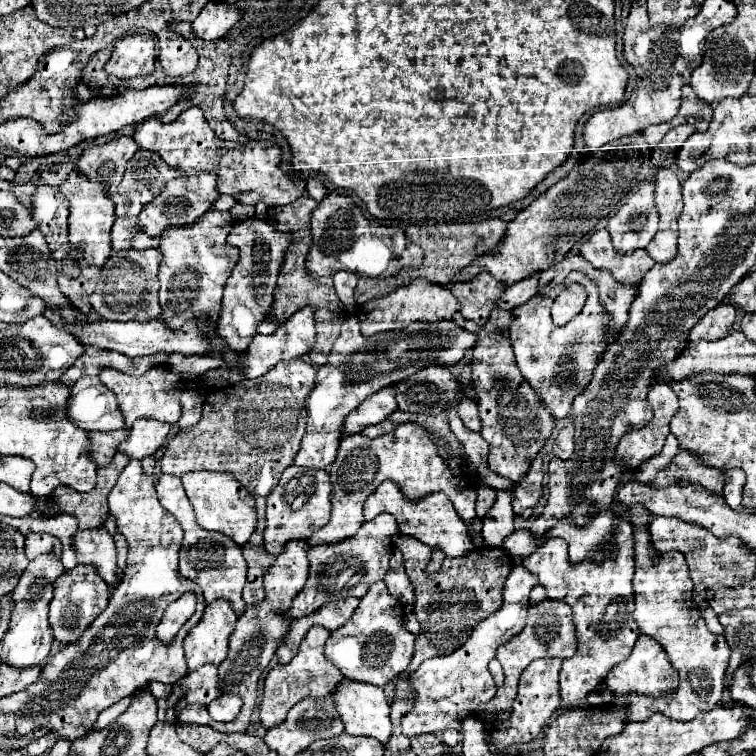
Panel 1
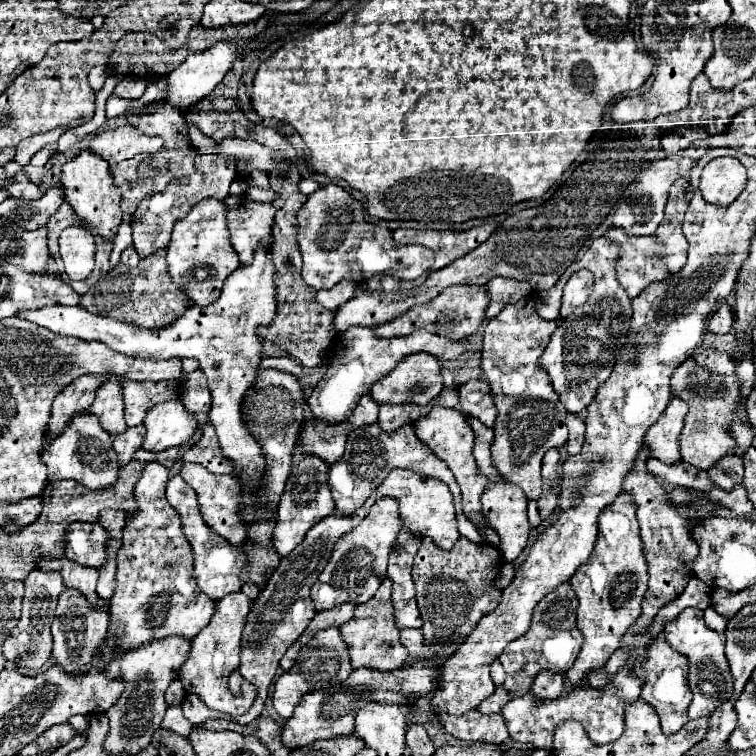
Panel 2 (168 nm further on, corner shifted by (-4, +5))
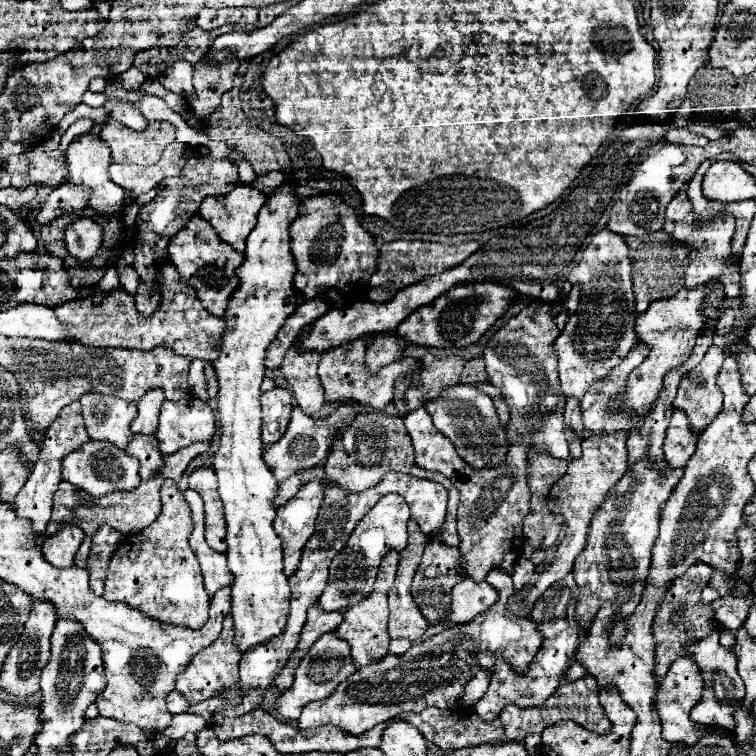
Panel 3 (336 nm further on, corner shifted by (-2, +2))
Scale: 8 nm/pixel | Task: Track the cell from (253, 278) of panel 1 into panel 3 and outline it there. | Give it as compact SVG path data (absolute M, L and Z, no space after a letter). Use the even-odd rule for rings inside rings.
M238 184L230 194L226 196L210 196L204 198L204 202L200 204L198 214L208 220L212 224L212 228L220 234L220 238L224 242L228 242L232 248L236 248L238 252L242 252L246 248L246 238L252 232L252 228L256 226L256 216L260 212L260 208L266 204L266 194L262 190Z

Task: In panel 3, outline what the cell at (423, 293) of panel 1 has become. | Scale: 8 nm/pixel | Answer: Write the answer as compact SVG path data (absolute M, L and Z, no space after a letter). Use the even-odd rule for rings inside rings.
M474 282L474 284L458 284L450 288L450 292L442 294L428 306L420 306L412 312L396 332L418 344L428 348L466 348L480 340L480 336L506 312L510 302L518 296L512 288L496 282Z

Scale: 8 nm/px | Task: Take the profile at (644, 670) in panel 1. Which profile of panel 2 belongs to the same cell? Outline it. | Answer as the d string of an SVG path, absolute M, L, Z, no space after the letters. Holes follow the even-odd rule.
M662 637L656 641L656 645L650 647L648 651L648 659L642 663L644 665L644 675L646 675L646 685L642 689L642 699L646 703L650 703L658 717L660 717L660 725L662 725L662 733L664 735L672 735L678 729L682 729L682 725L686 725L688 715L686 715L686 707L692 701L692 691L688 687L688 669L690 663L684 655L680 655L678 651L674 651L672 647Z

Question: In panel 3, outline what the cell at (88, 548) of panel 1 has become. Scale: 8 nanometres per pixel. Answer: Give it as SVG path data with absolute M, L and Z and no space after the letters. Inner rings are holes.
M62 526L58 534L44 540L46 560L56 568L68 568L74 564L76 552L84 540L84 532L78 526Z

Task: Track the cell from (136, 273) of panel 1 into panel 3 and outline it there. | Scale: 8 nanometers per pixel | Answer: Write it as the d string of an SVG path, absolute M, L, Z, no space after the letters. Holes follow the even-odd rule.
M170 262L158 266L158 292L160 292L160 306L150 316L144 316L136 310L134 296L128 294L124 288L112 292L92 292L92 296L68 300L56 308L56 314L62 322L68 322L72 340L78 340L86 346L120 346L120 348L138 348L138 350L152 350L156 346L168 348L180 356L190 360L216 360L216 344L224 330L224 320L212 316L204 310L192 286L184 284Z

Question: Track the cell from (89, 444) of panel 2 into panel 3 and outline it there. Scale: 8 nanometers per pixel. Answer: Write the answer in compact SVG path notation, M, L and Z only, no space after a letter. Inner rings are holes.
M90 440L88 444L82 444L78 450L70 452L62 460L62 480L72 482L76 488L86 490L90 496L106 496L116 490L134 490L140 484L138 476L138 460L128 456L124 450L116 448L114 444L108 444L106 440Z

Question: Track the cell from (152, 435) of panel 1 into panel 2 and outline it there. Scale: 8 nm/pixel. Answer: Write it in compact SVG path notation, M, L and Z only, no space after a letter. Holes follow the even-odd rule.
M180 399L166 401L150 409L144 425L148 431L142 447L154 453L176 445L184 445L198 429L196 417L188 413L188 409Z

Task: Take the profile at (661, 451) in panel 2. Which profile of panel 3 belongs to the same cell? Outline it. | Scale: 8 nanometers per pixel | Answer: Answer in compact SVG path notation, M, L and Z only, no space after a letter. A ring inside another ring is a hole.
M676 408L670 420L670 426L666 430L666 440L664 440L666 464L672 468L684 468L686 460L696 450L696 442L698 442L698 436L690 430L686 412Z

